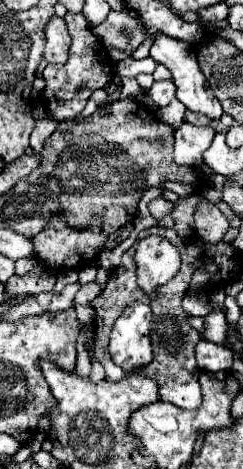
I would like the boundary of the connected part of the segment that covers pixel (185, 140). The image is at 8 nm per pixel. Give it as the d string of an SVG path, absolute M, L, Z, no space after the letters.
M183 122L183 126L175 130L173 160L177 164L189 164L189 166L201 164L203 152L211 146L213 136L215 136L215 128L209 124L195 126L191 122Z

